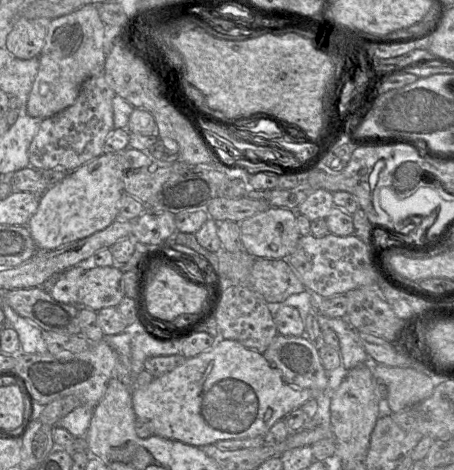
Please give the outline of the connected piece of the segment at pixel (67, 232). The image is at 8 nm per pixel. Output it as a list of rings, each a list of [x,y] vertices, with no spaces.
[[[102,153],[72,171],[41,195],[38,208],[27,223],[39,250],[53,250],[105,229],[115,221],[124,194],[117,153]]]

